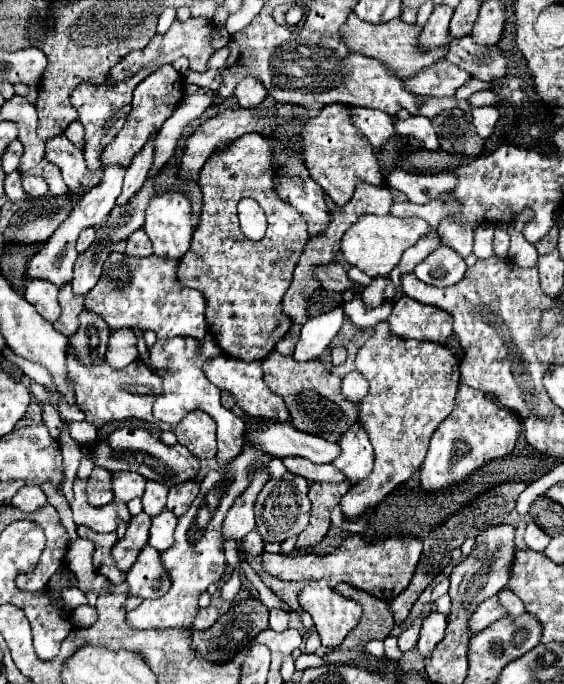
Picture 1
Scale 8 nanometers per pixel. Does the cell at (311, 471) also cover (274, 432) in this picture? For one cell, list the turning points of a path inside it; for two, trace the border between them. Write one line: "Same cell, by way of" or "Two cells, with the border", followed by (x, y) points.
Two cells, with the border (282, 459), (284, 457), (296, 456), (309, 459), (310, 461), (312, 461), (312, 463), (317, 463), (320, 465), (332, 464)

